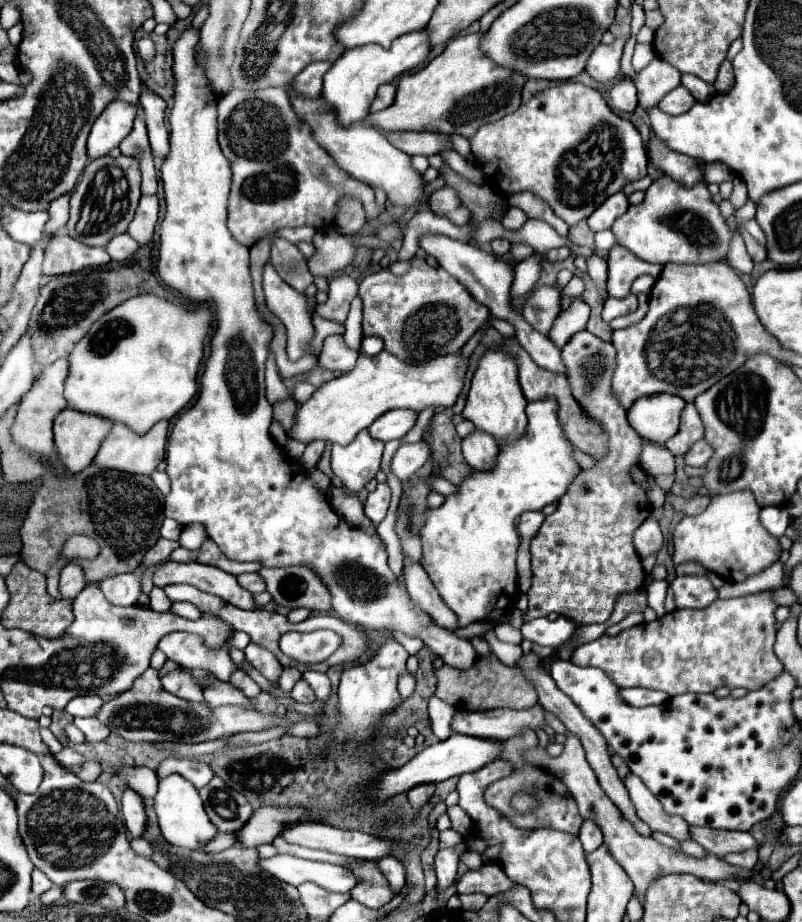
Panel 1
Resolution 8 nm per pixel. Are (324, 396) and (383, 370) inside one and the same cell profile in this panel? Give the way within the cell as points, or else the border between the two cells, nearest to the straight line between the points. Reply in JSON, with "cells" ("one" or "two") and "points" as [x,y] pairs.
{"cells":"one","points":[[381,378]]}

